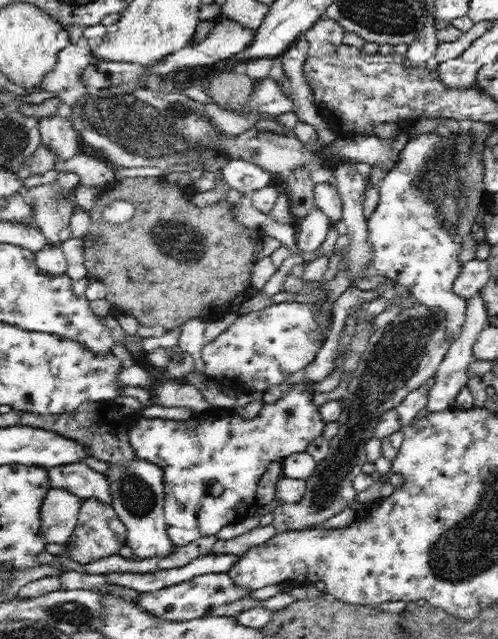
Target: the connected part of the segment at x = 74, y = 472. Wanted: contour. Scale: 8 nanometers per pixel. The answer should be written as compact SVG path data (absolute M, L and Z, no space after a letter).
M86 463L64 464L45 469L50 489L64 489L75 494L81 502L99 502L112 506L114 493L107 472L100 473Z

